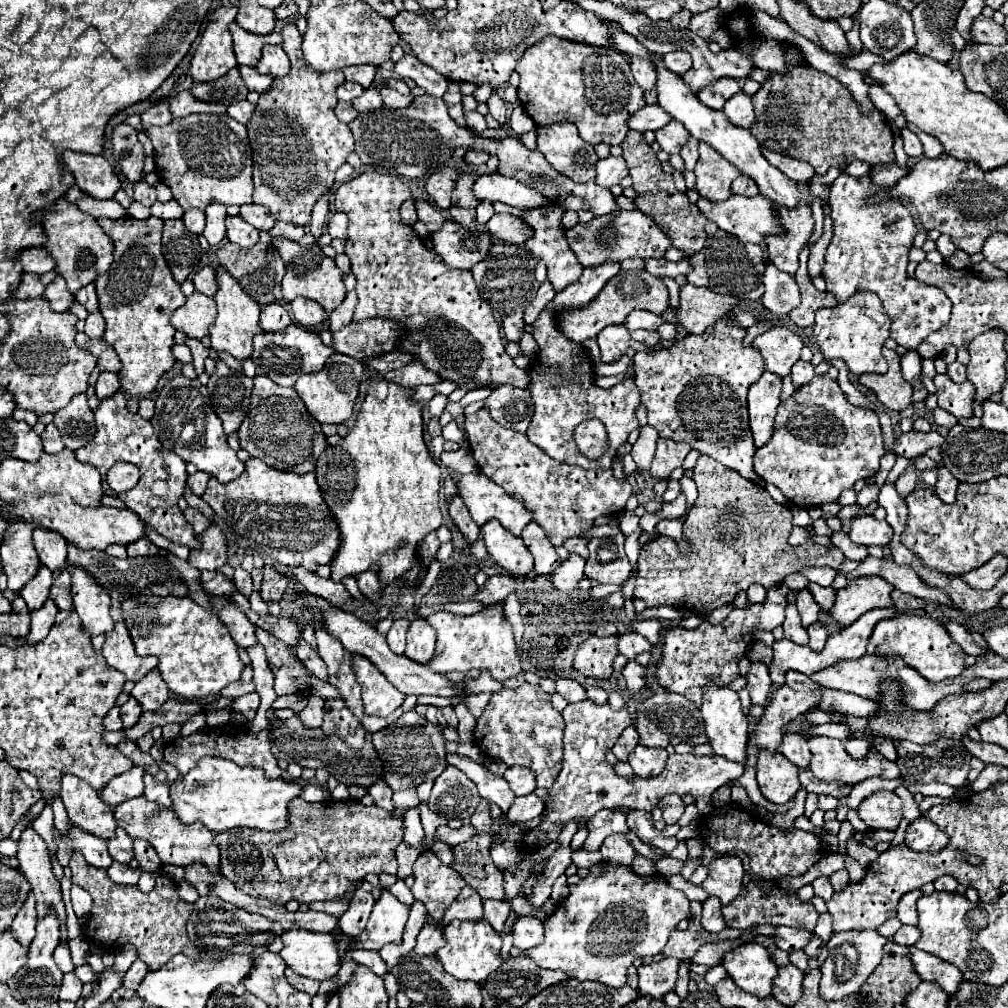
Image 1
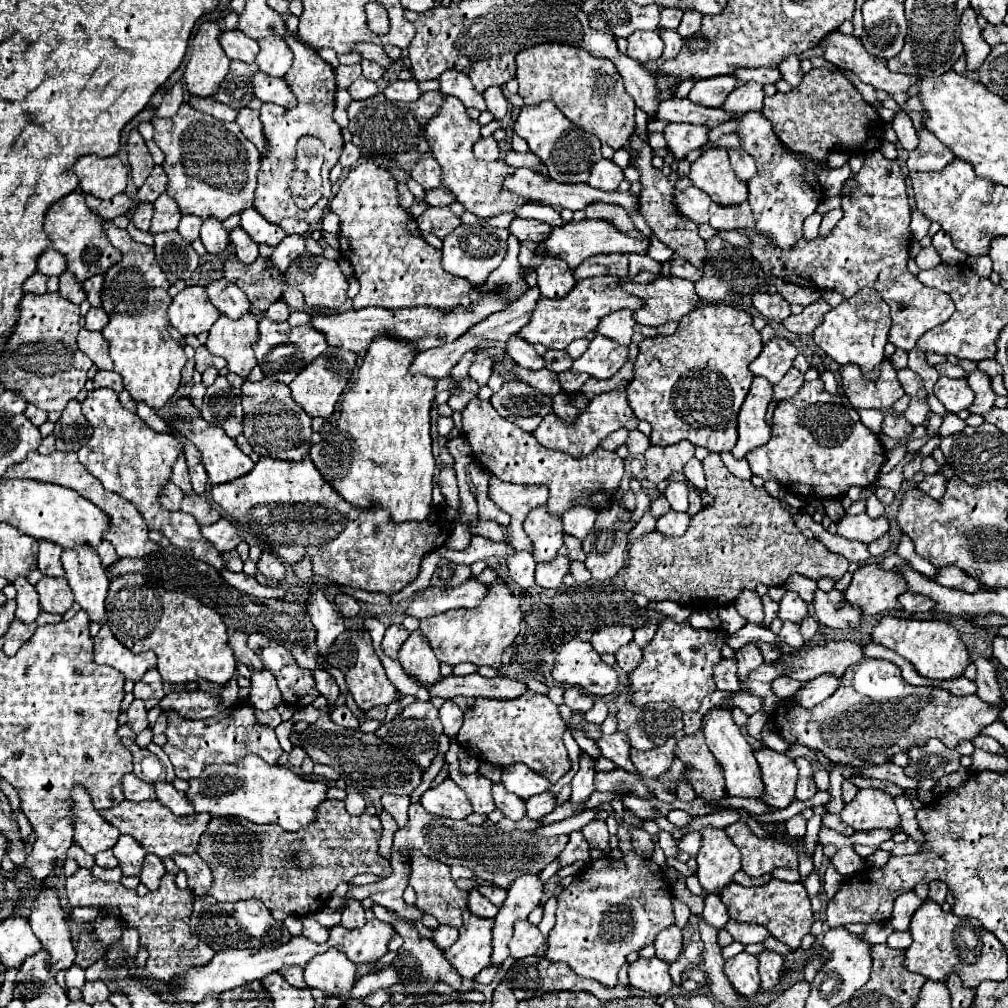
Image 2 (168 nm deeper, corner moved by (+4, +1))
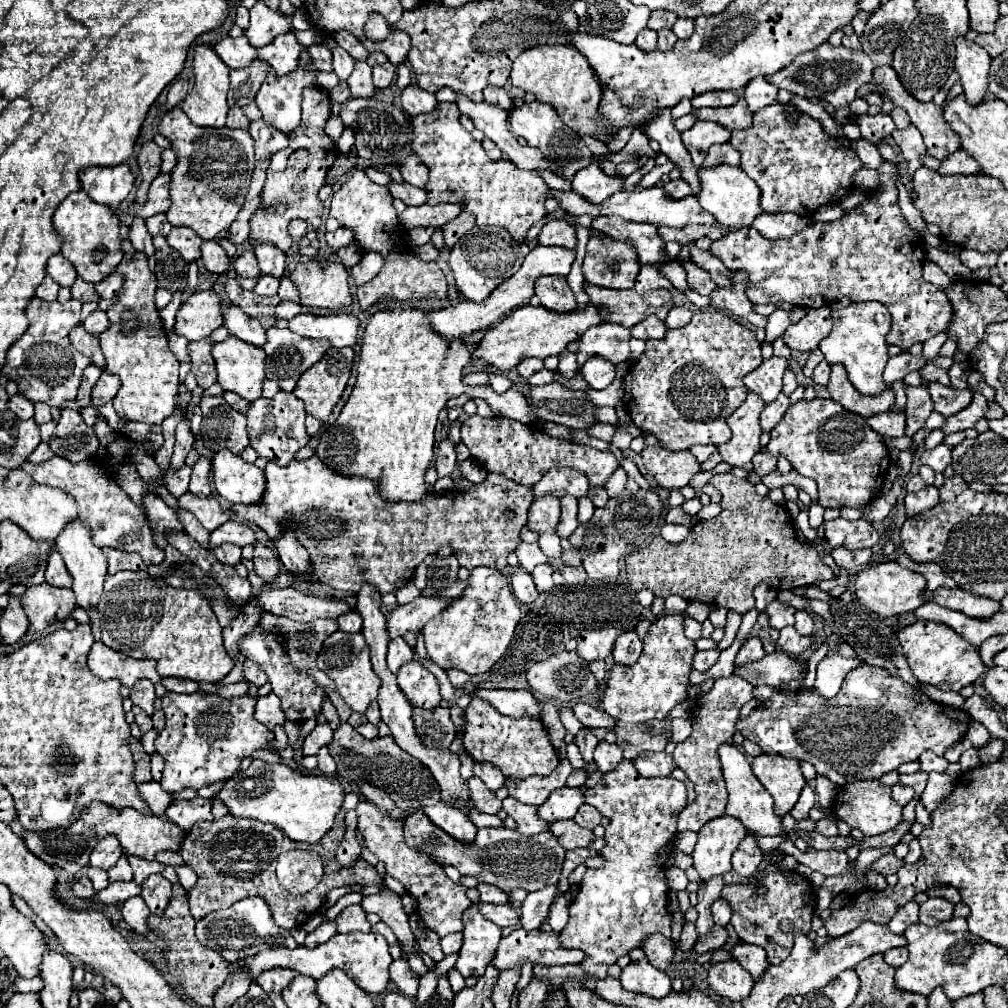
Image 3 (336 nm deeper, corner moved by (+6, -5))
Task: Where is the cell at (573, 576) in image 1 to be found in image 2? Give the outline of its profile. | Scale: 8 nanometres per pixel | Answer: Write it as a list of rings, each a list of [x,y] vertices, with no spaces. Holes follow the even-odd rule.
[[[557,556],[549,564],[537,564],[535,582],[541,588],[557,588],[563,582],[563,578],[569,574],[571,562],[573,560],[569,556]]]

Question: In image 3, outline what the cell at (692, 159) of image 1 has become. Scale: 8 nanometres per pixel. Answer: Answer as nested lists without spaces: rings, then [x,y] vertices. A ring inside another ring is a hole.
[[[681,178],[667,182],[667,184],[663,186],[663,190],[665,190],[665,194],[667,194],[669,198],[673,198],[673,200],[681,200],[681,198],[689,196],[689,184],[685,184],[685,180],[681,180]]]

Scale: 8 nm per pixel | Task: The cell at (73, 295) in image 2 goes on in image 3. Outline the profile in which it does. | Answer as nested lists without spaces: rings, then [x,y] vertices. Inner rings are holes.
[[[77,278],[75,284],[71,286],[71,292],[73,292],[73,298],[79,300],[79,302],[97,302],[99,296],[97,296],[97,290],[95,290],[95,284],[91,282],[85,282],[83,278]]]

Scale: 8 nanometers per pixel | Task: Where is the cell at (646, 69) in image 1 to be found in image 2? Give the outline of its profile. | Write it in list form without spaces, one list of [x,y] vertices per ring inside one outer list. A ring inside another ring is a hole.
[[[639,30],[635,34],[631,34],[631,38],[627,38],[629,46],[627,46],[627,56],[633,58],[639,64],[647,64],[647,62],[657,62],[663,54],[663,40],[659,38],[657,30]]]

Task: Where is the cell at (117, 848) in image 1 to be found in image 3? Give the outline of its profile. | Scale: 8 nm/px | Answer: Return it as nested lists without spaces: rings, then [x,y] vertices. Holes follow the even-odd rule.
[[[129,856],[127,860],[133,868],[137,884],[143,884],[145,878],[149,878],[151,874],[163,874],[163,870],[165,870],[165,866],[161,862],[155,862],[155,860],[149,862],[149,860],[143,860],[143,858],[137,858],[137,856]]]

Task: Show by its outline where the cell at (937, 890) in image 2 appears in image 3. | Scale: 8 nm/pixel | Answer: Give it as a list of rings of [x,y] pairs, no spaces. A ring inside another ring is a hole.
[[[929,898],[925,904],[921,904],[919,922],[925,926],[937,926],[953,918],[953,908],[955,906],[945,898]]]

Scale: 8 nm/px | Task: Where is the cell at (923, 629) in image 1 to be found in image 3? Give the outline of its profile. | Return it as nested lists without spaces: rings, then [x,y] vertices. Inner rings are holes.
[[[917,620],[915,624],[901,628],[897,632],[897,638],[905,650],[905,656],[913,674],[923,684],[931,684],[939,690],[959,692],[963,686],[973,684],[985,672],[979,650],[945,624]]]

